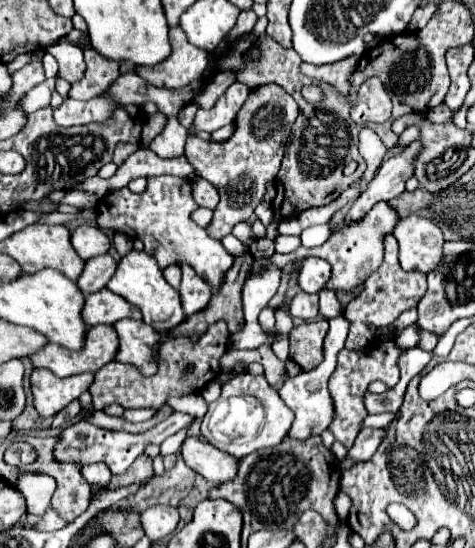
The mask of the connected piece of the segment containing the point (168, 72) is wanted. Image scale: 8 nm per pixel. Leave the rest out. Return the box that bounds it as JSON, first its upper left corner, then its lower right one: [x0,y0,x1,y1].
[136,28,210,88]

